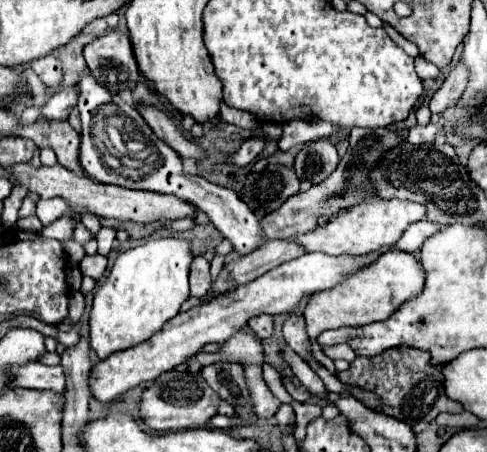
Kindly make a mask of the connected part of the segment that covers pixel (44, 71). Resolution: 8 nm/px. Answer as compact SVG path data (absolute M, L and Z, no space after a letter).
M44 55L44 57L36 59L36 61L32 61L30 67L34 69L34 73L42 79L42 83L46 87L56 87L62 81L60 61L54 55Z

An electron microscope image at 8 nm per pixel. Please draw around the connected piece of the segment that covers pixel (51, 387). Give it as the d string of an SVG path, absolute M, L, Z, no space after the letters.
M34 361L32 365L24 365L24 369L20 369L20 379L16 377L16 385L12 385L12 387L64 393L66 391L66 375L62 373L60 365L48 367L40 361Z

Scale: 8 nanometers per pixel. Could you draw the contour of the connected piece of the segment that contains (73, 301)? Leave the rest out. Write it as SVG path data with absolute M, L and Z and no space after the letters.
M80 291L72 293L70 297L70 305L68 305L68 317L72 323L78 323L80 317L82 317L82 311L84 311L84 295Z

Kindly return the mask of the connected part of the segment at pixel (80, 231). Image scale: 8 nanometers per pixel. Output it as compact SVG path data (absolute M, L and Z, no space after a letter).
M78 221L76 229L74 229L74 237L72 237L72 241L80 243L80 245L86 245L90 239L94 239L94 235L92 235L84 225L82 225L82 221Z

